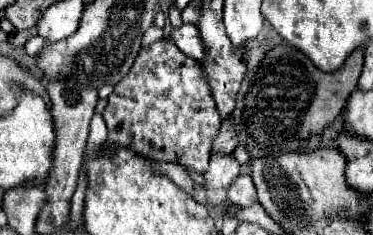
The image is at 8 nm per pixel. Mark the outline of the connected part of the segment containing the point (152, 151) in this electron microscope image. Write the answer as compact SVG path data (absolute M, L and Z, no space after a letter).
M159 40L139 52L131 72L119 80L113 94L107 98L103 118L109 128L109 142L127 146L149 160L177 162L201 174L207 170L211 142L221 126L221 116L219 110L215 110L215 98L211 96L211 86L203 76L201 64L189 56L183 56L171 40Z

